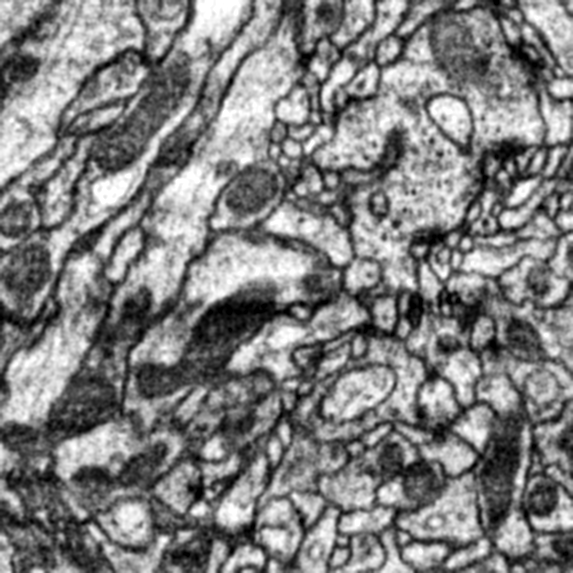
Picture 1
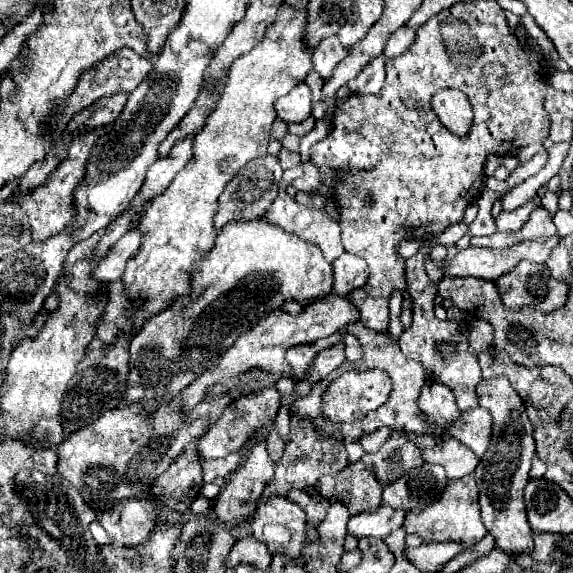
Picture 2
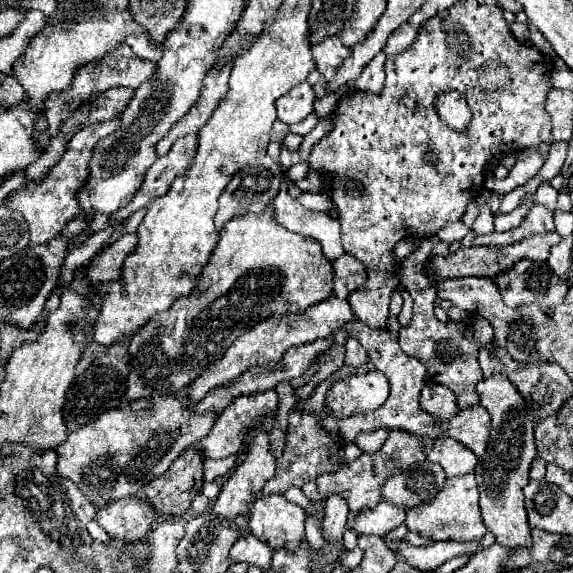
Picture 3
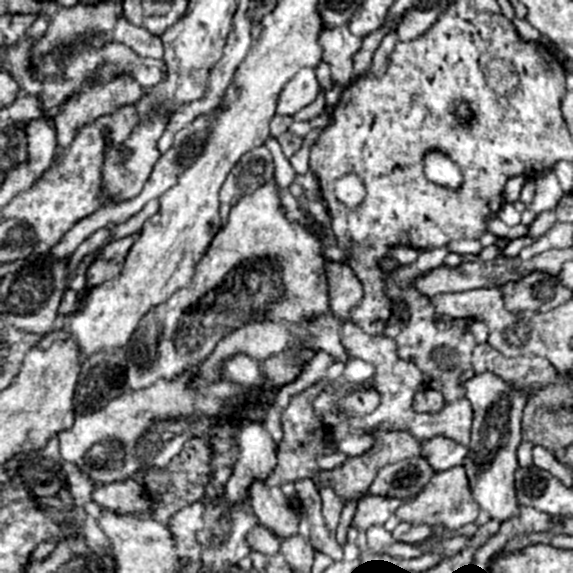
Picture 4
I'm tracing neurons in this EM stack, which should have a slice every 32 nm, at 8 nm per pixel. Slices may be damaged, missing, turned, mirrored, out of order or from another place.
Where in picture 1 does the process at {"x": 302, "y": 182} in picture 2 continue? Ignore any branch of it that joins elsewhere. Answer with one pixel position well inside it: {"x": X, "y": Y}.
{"x": 313, "y": 185}

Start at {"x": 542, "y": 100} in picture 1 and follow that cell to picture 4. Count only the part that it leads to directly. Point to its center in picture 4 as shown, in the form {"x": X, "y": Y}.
{"x": 572, "y": 108}

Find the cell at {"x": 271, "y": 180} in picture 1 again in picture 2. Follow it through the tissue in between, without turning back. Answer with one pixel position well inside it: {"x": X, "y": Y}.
{"x": 250, "y": 193}

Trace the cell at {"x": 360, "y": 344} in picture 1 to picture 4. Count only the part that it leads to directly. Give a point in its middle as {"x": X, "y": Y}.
{"x": 357, "y": 371}

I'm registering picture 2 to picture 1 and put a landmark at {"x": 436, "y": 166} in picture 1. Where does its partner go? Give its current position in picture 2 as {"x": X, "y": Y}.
{"x": 434, "y": 162}

